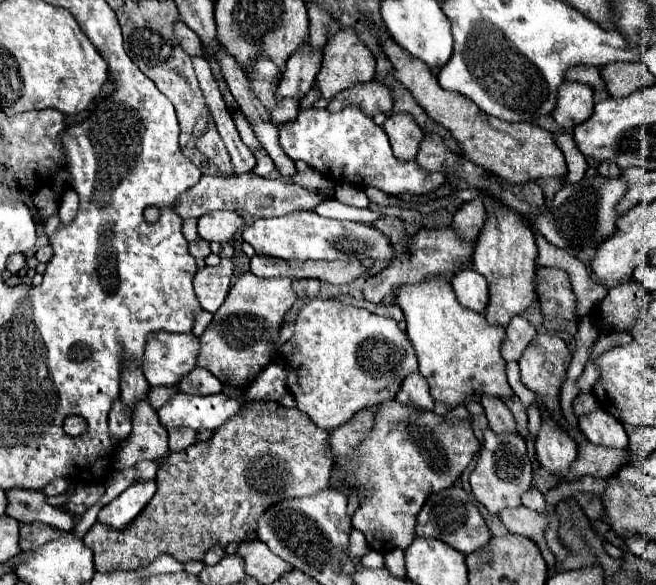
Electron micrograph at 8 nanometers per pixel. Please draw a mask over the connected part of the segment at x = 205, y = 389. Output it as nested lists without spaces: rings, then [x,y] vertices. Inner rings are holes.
[[[195,367],[181,379],[179,389],[189,395],[215,395],[221,393],[223,385],[213,373],[209,373],[209,369]]]

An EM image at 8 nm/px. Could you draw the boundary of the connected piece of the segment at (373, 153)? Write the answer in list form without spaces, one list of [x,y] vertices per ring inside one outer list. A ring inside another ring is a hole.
[[[351,105],[341,113],[329,113],[327,109],[305,109],[297,121],[279,129],[279,141],[293,161],[301,159],[335,181],[339,181],[339,177],[349,181],[349,177],[359,175],[365,187],[377,187],[387,195],[425,195],[445,183],[443,173],[431,173],[427,169],[421,169],[415,161],[397,161],[393,157],[385,131],[377,127],[373,119],[367,119],[365,113]]]

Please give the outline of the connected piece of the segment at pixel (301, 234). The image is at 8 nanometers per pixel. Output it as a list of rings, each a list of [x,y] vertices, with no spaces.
[[[295,211],[289,215],[281,215],[281,217],[271,217],[271,219],[257,219],[253,225],[243,229],[243,241],[247,241],[257,255],[269,255],[269,257],[277,257],[277,259],[287,259],[287,261],[307,261],[307,259],[325,259],[325,261],[335,261],[335,259],[343,259],[343,261],[351,261],[351,259],[367,259],[371,257],[373,261],[391,261],[395,255],[395,249],[391,245],[391,241],[377,231],[371,225],[363,225],[363,223],[353,223],[353,221],[339,221],[339,219],[327,219],[317,215],[315,211]]]

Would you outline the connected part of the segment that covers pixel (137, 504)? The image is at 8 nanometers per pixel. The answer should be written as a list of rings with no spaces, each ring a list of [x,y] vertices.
[[[137,481],[131,487],[127,487],[121,497],[117,497],[113,503],[105,505],[99,511],[97,522],[115,529],[123,529],[141,513],[141,509],[149,503],[153,495],[155,481]]]

